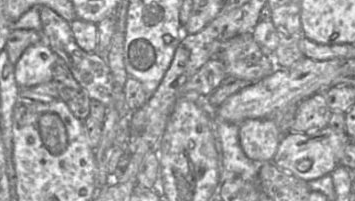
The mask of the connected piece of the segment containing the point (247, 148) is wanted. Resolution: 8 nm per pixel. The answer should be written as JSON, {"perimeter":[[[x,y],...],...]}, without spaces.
{"perimeter":[[[246,119],[239,124],[240,146],[255,162],[273,162],[282,136],[269,119]]]}

